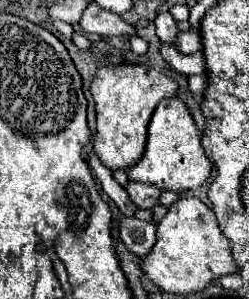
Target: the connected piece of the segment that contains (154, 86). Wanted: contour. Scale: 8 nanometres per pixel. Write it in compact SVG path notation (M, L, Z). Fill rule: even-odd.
M136 62L126 64L102 64L90 86L96 102L96 138L94 152L100 162L110 168L128 168L140 160L146 144L146 128L154 114L154 108L162 98L174 98L178 84L159 71L140 66Z

